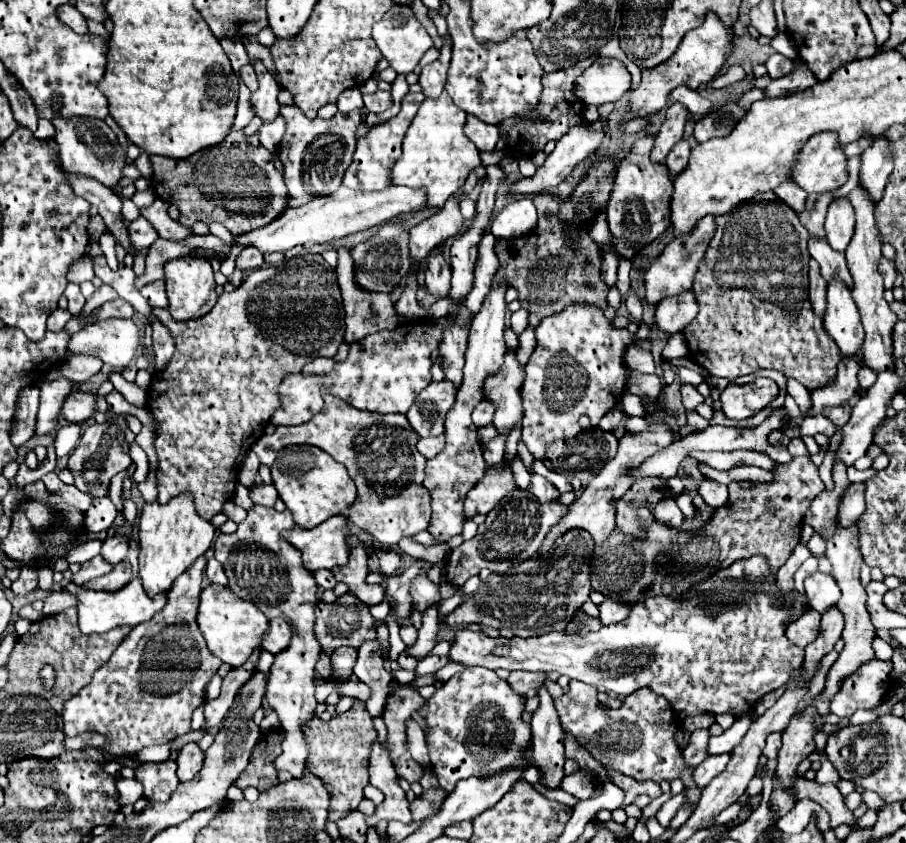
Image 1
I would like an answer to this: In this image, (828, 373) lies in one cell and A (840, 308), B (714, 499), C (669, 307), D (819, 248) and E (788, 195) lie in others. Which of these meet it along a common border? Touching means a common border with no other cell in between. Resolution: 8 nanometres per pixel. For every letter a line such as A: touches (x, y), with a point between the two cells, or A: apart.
A: touches (832, 338)
B: apart
C: touches (698, 308)
D: touches (807, 248)
E: touches (784, 203)

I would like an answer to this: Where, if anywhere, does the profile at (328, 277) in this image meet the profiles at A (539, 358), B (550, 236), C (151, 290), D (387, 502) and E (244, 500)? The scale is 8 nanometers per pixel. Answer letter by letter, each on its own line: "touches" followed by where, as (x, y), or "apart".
A: apart
B: apart
C: touches (160, 308)
D: touches (257, 440)
E: touches (234, 489)

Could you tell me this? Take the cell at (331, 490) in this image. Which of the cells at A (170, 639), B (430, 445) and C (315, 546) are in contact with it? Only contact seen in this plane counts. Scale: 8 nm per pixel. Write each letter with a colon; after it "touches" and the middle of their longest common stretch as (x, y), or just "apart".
A: apart
B: apart
C: touches (320, 523)

